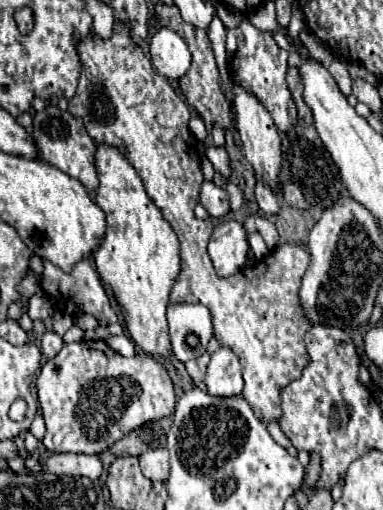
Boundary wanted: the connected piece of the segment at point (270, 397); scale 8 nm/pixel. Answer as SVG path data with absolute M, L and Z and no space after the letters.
M117 22L113 36L107 40L99 38L97 34L79 38L77 54L81 58L83 70L81 70L81 84L75 96L69 100L69 112L73 116L83 118L85 128L95 142L111 144L123 152L123 156L131 162L131 166L141 176L149 198L163 212L163 218L171 224L171 228L175 230L179 238L181 272L171 288L171 302L197 302L209 308L213 316L213 336L217 338L221 346L231 348L243 366L243 380L245 380L243 398L251 404L259 420L263 422L277 420L279 418L279 390L287 386L291 380L299 378L303 364L307 364L307 350L305 350L303 338L311 324L299 308L297 290L309 266L309 252L301 246L279 244L269 256L255 262L255 266L243 268L241 274L233 274L227 278L217 276L209 260L209 254L207 254L207 242L213 232L213 222L209 218L199 220L193 214L193 208L199 200L203 174L201 174L201 162L197 154L197 140L189 132L189 124L187 124L191 116L187 104L183 102L181 96L175 94L167 78L159 76L159 72L151 64L149 54L145 54L143 48L133 42L131 26L127 22Z

